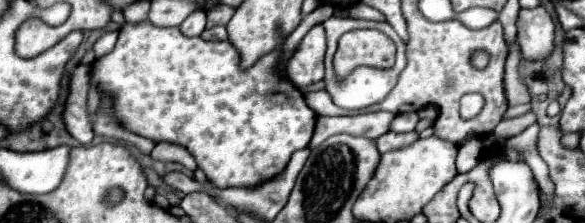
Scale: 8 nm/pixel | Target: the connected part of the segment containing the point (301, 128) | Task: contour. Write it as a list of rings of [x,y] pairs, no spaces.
[[[148,19],[140,23],[124,23],[114,51],[92,63],[86,103],[88,115],[94,117],[104,99],[110,99],[114,117],[124,129],[152,139],[154,143],[186,141],[186,149],[196,159],[198,169],[202,169],[216,187],[260,187],[286,169],[294,151],[308,147],[316,125],[316,113],[306,105],[304,95],[290,79],[280,75],[284,41],[286,37],[252,69],[240,71],[238,51],[230,41],[186,37],[180,27],[156,27]]]

